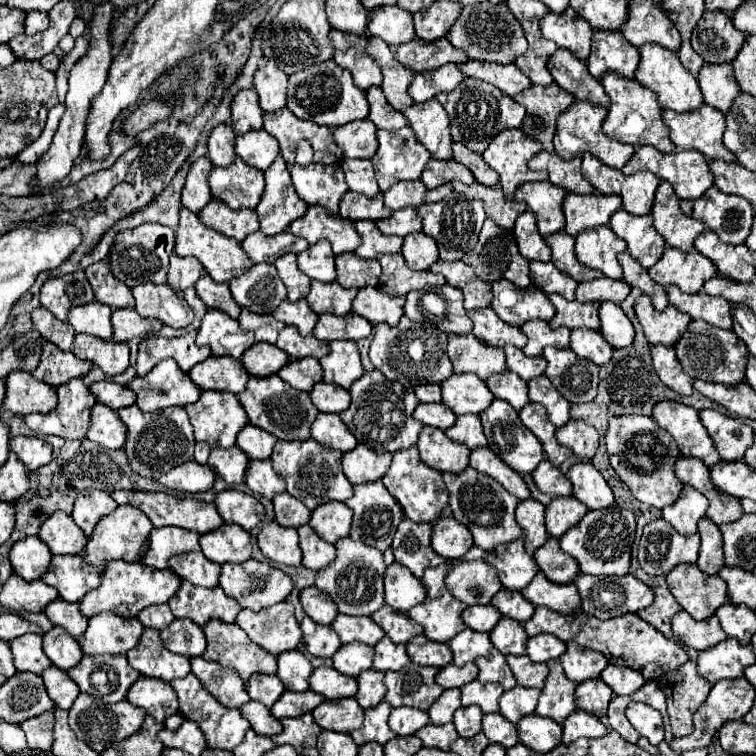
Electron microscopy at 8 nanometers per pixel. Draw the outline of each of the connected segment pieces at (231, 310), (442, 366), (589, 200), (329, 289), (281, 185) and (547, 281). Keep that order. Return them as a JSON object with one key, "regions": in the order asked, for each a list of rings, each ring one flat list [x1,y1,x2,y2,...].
{"regions":[[[203,275,203,277,197,281,195,289,197,289,197,295,205,301,207,307,219,309,219,311,231,315,233,319,239,317,241,307,239,307,239,305,235,303,235,299,231,297,227,283,215,283,209,275]],[[405,315,397,327,391,327,387,323,373,325,373,341,369,357,375,369,379,369,387,379,399,381,403,387,441,383,453,375,453,367,447,357,447,333,425,323,411,321]],[[567,193,563,201,565,213,565,231,569,235,577,235,583,229,591,229,597,225,607,225,611,215,621,209,619,195,575,195]],[[311,281,311,291,307,295,307,303,315,313,331,313,331,315,347,315,351,311,351,303,355,299,355,289,345,289,337,281,319,283]],[[281,155,265,171,265,191,255,211,259,215,261,233,265,235,283,233,291,221,303,217,307,211,307,203,295,195,291,175]],[[531,261,531,279,547,295,549,293,559,293,567,301,569,299,575,299,577,281,571,279,567,273,561,273,551,261,549,263]]]}

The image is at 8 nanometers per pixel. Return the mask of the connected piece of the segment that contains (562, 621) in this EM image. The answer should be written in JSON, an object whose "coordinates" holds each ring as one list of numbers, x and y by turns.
{"coordinates":[[537,607,535,615,529,621,525,621,523,627,529,637,539,635,539,633,551,633,565,643,573,641,581,647,601,651,609,659,609,663,621,665,621,667,631,667,631,669,639,671,645,679,659,679,667,671,675,671,685,661,689,661,683,645,679,645,673,639,667,639,665,635,655,631,655,627,643,623,643,619,639,619,633,613,601,621,601,619,589,617,585,613,579,613,579,617,565,617,565,615,553,613,547,607]]}

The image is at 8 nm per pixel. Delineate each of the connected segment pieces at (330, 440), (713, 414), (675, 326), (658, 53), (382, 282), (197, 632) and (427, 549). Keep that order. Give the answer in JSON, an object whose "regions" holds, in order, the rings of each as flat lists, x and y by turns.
{"regions":[[[319,413,311,425,311,437,315,441,323,443,325,447,337,449,341,453,347,453,347,451,355,449,355,445,357,445,357,439,351,435,351,431,347,431,347,427,339,415]],[[713,409,701,411,699,417,709,437,713,439,713,445,719,451,721,459,725,461,743,459,745,451,753,443,753,429,749,425,741,423,739,419,727,417,719,411,713,411]],[[641,295,635,301,633,309,651,345,675,345,691,321,691,317,679,311,675,305,669,305,665,311,657,311,647,295]],[[645,43,643,47,639,47,639,53,641,53,641,61,639,61,639,67,635,71,635,79,643,87,655,91,659,105,663,109,687,113,687,111,693,111,695,107,703,105,703,95,699,91,697,79,679,63,677,53,661,47,661,45,655,45,655,43]],[[401,253,379,255,377,261,383,267,379,277,379,289,387,295,407,295,413,289,423,289,425,285,443,285,443,275,431,271,413,271,407,267]],[[177,619,171,627,163,629,161,639,169,651,185,655,185,657,203,655,203,651,207,647,203,629,189,619,181,619,181,621]],[[403,519,397,527,391,549,395,553,395,561,407,567,417,579,423,577,427,567,437,567,445,561,431,549,431,525,413,523,409,519]]]}

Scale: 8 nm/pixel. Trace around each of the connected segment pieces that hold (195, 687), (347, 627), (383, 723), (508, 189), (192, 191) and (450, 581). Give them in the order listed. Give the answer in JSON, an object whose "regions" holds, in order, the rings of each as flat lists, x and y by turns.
{"regions":[[[189,673,183,679,171,681,171,687,175,689,175,693,179,697,179,713,185,719,191,719,191,721,195,721,201,727,201,731,205,733,205,739,207,739,209,747,213,747,213,749,229,749,231,751,235,745,241,743,245,731,251,725,239,715,239,709,229,709,229,707,221,705,219,701,215,701,211,697,211,693,203,687,203,683,193,673]],[[337,615,331,627,337,631,341,643,365,643,365,645,375,645,383,637,383,629,371,619,371,617,347,617,347,615]],[[379,703,377,707,367,709,363,725,357,731,351,731,349,735,353,737,353,741,357,745,363,745,367,741,377,741,377,743,385,745,389,739,395,737,395,733,387,725,389,713,391,713,391,705,387,705,387,703]],[[505,129,501,131,499,135,495,135,495,139,487,145,487,149,483,151,483,159,489,167,493,167,497,173,499,173,499,179,501,179,501,187,503,187,503,193,507,195,507,199,513,197,515,189,527,181,547,181,547,173,543,171,531,171,527,167,529,159,533,155,537,155,541,151,541,143,535,141,535,137,523,133,521,129]],[[199,157,197,161,193,161,189,175,187,175,187,183,181,191,181,203,191,209,193,213,199,213,201,207,205,207,211,201,211,191,209,191,209,183,207,177,211,173,213,165,209,161,209,157]],[[483,559,451,561,445,577,445,587,465,605,489,605,493,595,501,589,497,571]]]}

